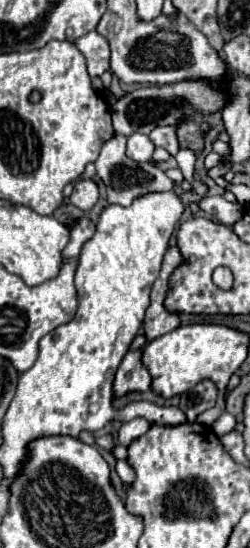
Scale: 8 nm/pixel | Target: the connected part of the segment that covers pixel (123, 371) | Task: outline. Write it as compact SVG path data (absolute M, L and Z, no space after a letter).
M140 350L128 352L116 372L112 390L114 398L122 398L128 392L148 392L150 390L150 374L140 362Z

